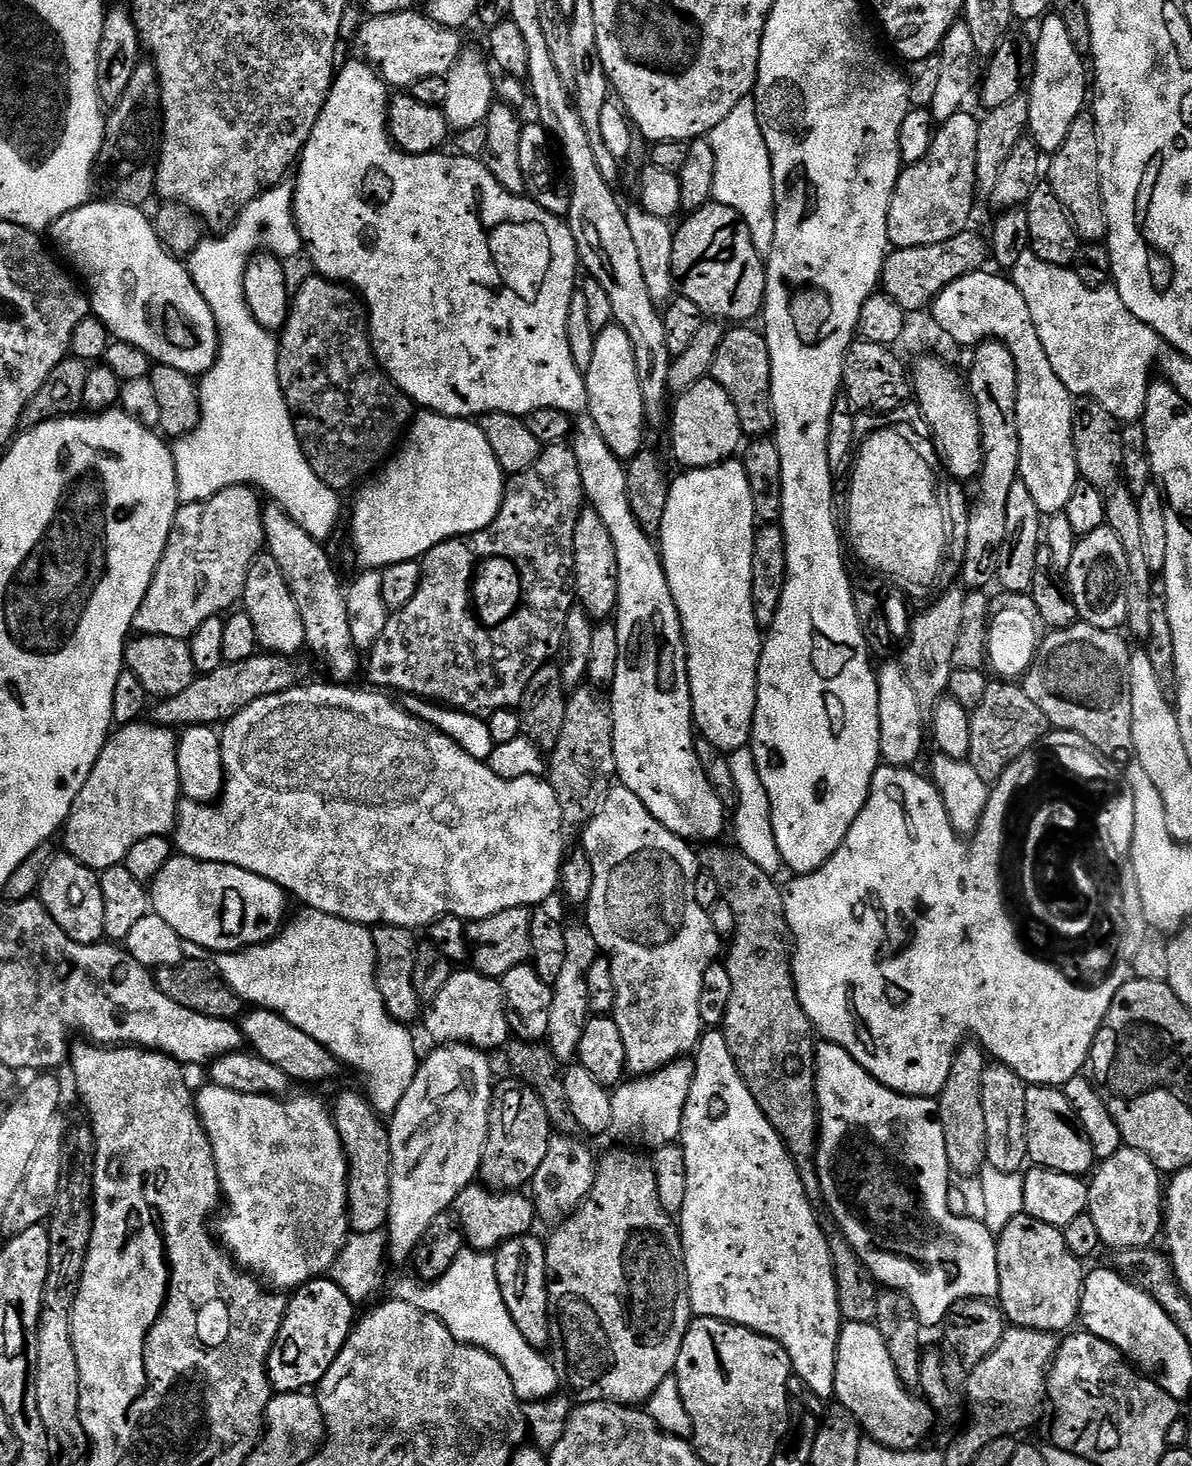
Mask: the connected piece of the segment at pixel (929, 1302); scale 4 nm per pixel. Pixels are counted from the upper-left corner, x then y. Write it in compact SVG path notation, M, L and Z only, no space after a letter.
M827 1042L816 1046L816 1108L820 1111L820 1127L816 1141L816 1169L820 1183L823 1207L828 1207L835 1227L844 1236L844 1241L856 1251L864 1268L885 1289L900 1292L910 1300L917 1318L925 1329L943 1325L950 1306L960 1300L992 1300L999 1297L998 1258L996 1257L997 1237L984 1225L983 1220L972 1220L969 1216L954 1217L947 1206L947 1190L950 1185L950 1169L946 1158L946 1134L942 1134L942 1122L935 1099L923 1096L902 1096L892 1088L878 1083L861 1064L842 1046Z

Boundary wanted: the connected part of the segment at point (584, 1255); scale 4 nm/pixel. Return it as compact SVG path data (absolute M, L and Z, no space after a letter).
M636 1150L620 1151L624 1152L612 1152L605 1160L599 1161L591 1197L553 1231L556 1233L552 1237L547 1237L548 1338L550 1359L565 1389L569 1388L576 1396L584 1396L580 1398L593 1404L640 1406L655 1394L656 1387L662 1381L669 1379L675 1373L678 1350L682 1350L682 1338L686 1338L686 1330L694 1319L694 1313L688 1297L688 1275L684 1269L684 1247L680 1241L680 1229L677 1221L664 1209L662 1202L658 1202L651 1159Z

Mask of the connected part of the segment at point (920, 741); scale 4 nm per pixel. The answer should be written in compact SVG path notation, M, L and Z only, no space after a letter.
M884 662L879 665L876 681L878 682L878 718L880 719L880 759L883 761L885 765L894 767L894 768L906 768L912 765L915 765L915 760L919 758L920 751L924 748L924 740L926 744L926 714L922 711L922 709L918 706L918 697L914 694L914 689L910 687L910 678L906 678L906 674L904 673L904 665L903 663L896 662L896 664L888 664L892 662Z

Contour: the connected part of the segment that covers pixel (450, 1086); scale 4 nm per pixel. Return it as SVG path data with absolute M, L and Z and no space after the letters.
M445 1044L433 1047L428 1057L416 1069L414 1082L406 1090L406 1098L398 1102L398 1110L387 1125L392 1155L390 1178L390 1210L386 1235L391 1255L407 1259L411 1257L422 1234L438 1214L449 1211L458 1194L480 1174L480 1158L488 1137L488 1115L492 1109L492 1064L479 1048L468 1044Z

